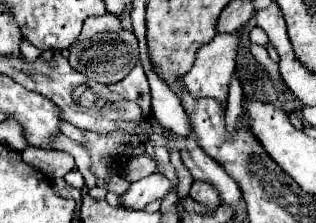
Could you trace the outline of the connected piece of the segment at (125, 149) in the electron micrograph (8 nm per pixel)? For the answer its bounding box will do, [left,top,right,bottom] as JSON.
[82,129,140,195]

